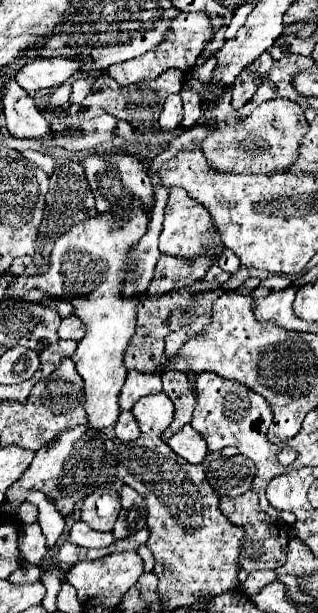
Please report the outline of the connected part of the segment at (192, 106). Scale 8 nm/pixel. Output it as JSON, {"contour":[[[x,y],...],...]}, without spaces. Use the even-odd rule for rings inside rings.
{"contour":[[[181,92],[183,96],[183,106],[185,106],[185,118],[183,118],[183,128],[191,128],[197,124],[201,116],[201,100],[195,92]]]}

